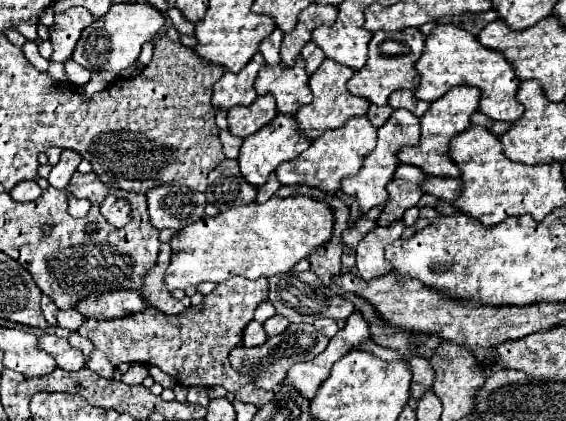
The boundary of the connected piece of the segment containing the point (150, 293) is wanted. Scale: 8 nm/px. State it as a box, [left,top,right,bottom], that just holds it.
[140,273,186,315]

